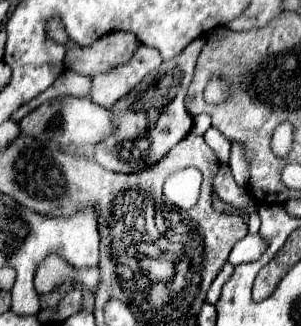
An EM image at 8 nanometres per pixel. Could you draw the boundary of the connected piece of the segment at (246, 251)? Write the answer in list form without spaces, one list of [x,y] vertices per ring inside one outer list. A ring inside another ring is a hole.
[[[248,233],[244,239],[240,239],[234,245],[228,261],[232,265],[250,263],[250,261],[256,261],[258,257],[262,257],[264,251],[266,251],[266,241],[262,239],[262,235],[260,233]]]

